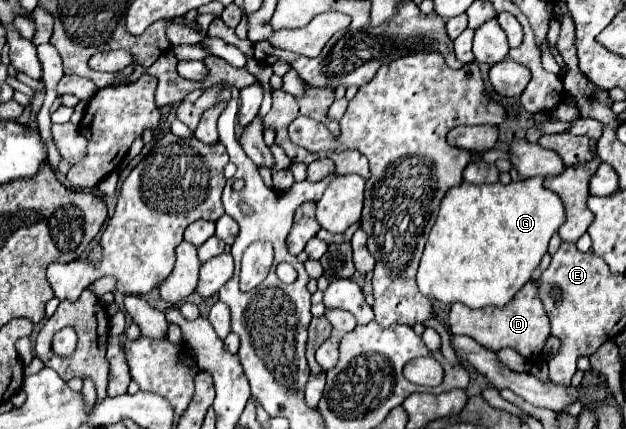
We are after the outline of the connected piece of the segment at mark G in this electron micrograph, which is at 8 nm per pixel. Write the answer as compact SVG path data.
M544 178L519 180L509 184L459 184L451 188L439 206L437 220L427 238L423 258L417 272L421 294L431 296L443 304L463 302L469 308L503 306L515 292L531 280L537 272L543 254L547 252L549 238L565 222L565 206L559 196L543 186Z

